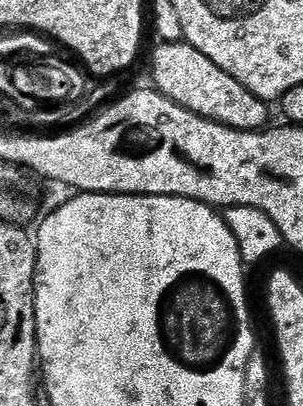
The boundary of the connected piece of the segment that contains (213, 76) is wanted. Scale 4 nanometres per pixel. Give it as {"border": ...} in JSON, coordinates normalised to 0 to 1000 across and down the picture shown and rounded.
{"border":[[[607,96],[535,106],[508,131],[508,153],[495,170],[508,177],[505,217],[518,219],[568,254],[634,273],[650,288],[726,303],[739,313],[766,313],[795,328],[861,323],[894,305],[891,268],[881,251],[865,249],[805,204],[779,204],[752,175],[726,175],[686,135],[660,135],[647,116],[634,116]]]}

